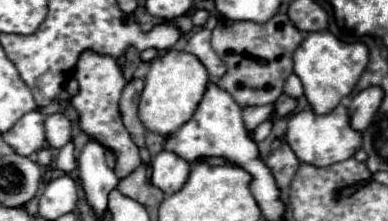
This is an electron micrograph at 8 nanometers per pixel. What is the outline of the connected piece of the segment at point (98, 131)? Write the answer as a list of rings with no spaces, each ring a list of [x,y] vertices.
[[[87,49],[79,55],[73,77],[79,83],[79,91],[71,97],[71,105],[79,113],[81,129],[85,133],[89,133],[91,137],[95,137],[103,147],[107,147],[115,153],[115,157],[117,157],[115,173],[119,179],[127,177],[137,165],[141,165],[141,159],[139,159],[139,147],[131,141],[131,135],[123,127],[121,115],[119,115],[119,97],[125,89],[125,77],[123,77],[123,71],[121,71],[117,59],[111,55],[101,55],[101,53]]]

